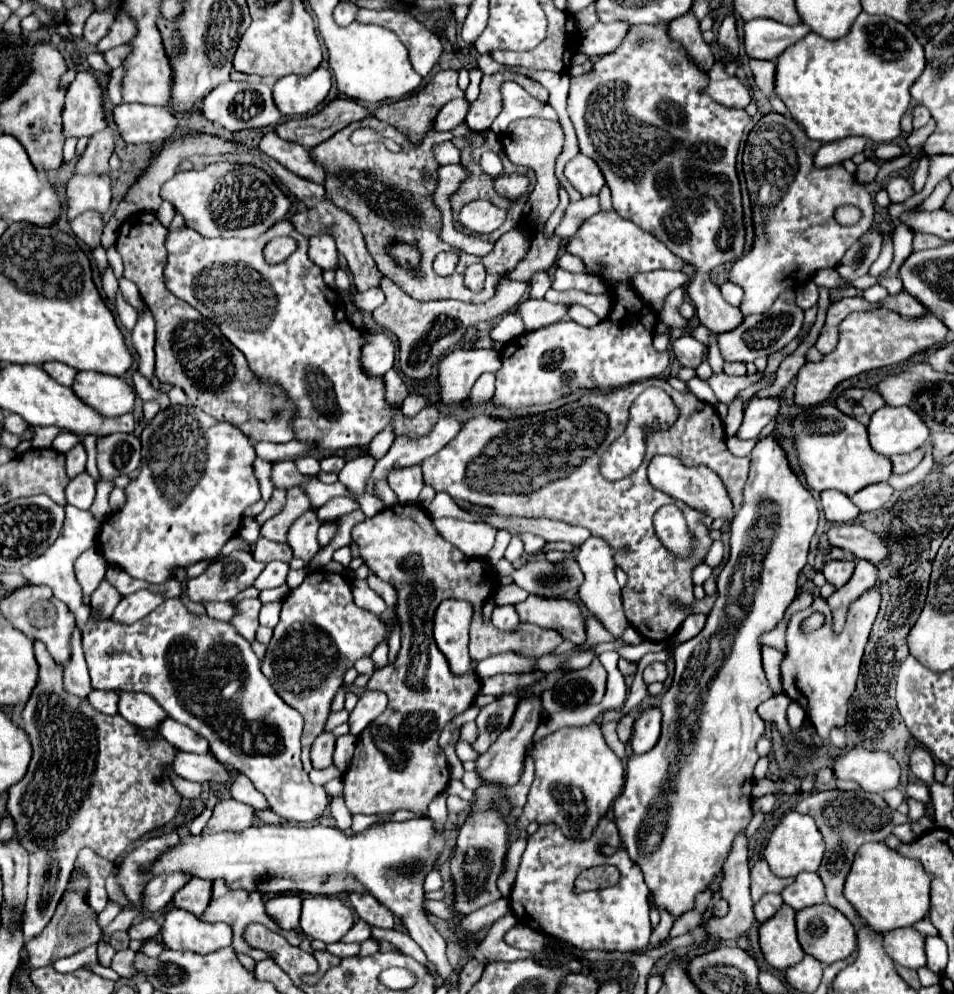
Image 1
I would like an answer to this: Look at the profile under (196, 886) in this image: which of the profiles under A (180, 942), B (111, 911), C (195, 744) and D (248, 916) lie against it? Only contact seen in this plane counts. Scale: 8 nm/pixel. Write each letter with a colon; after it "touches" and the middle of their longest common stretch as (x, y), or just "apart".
A: touches (186, 910)
B: apart
C: apart
D: touches (209, 900)

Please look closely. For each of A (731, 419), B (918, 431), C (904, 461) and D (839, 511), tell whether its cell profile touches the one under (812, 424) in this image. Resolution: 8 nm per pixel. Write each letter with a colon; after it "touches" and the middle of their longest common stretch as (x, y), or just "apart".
A: apart
B: touches (871, 445)
C: touches (891, 464)
D: touches (835, 489)

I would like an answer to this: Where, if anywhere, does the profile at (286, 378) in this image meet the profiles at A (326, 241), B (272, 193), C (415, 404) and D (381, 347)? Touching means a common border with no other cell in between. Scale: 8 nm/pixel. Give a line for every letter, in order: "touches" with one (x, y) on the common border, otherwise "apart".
A: touches (319, 267)
B: touches (233, 236)
C: touches (413, 416)
D: touches (361, 364)

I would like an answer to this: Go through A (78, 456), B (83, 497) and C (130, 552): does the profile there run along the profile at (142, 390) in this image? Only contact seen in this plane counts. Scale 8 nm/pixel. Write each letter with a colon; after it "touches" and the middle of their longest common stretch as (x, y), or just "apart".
A: apart
B: apart
C: touches (169, 401)

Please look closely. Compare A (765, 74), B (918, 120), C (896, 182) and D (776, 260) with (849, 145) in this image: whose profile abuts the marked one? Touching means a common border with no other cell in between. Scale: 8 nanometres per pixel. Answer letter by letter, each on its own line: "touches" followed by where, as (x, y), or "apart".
A: apart
B: apart
C: apart
D: touches (823, 166)

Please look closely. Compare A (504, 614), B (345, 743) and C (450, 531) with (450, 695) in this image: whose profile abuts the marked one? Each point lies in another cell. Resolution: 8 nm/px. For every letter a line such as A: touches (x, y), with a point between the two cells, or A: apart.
A: touches (503, 630)
B: touches (352, 756)
C: touches (452, 543)

